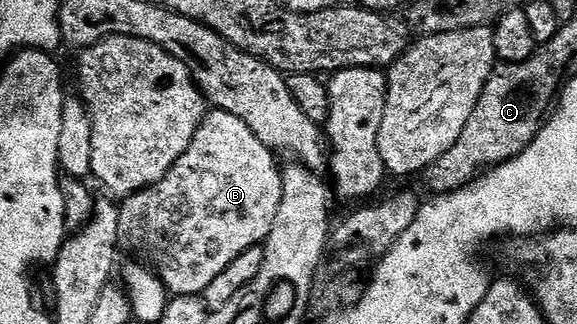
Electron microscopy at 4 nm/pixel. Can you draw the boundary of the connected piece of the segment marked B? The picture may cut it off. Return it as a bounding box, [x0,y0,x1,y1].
[118,108,282,297]

